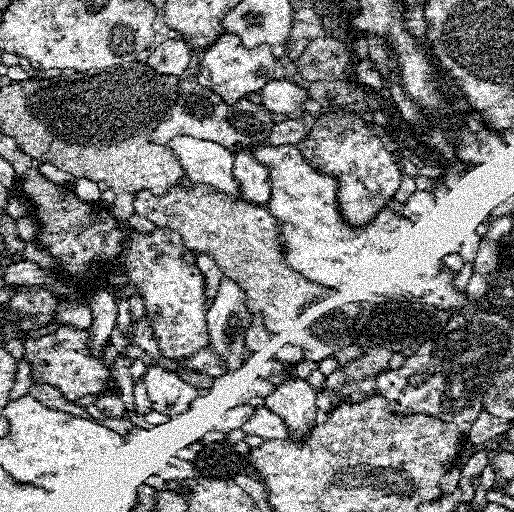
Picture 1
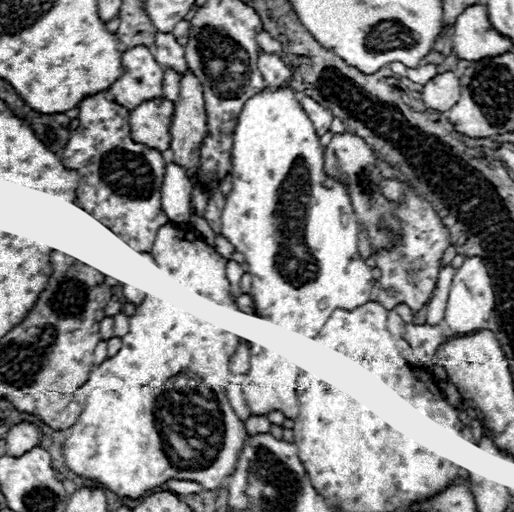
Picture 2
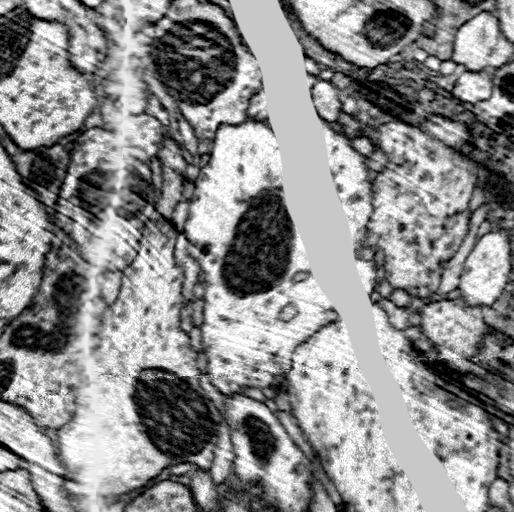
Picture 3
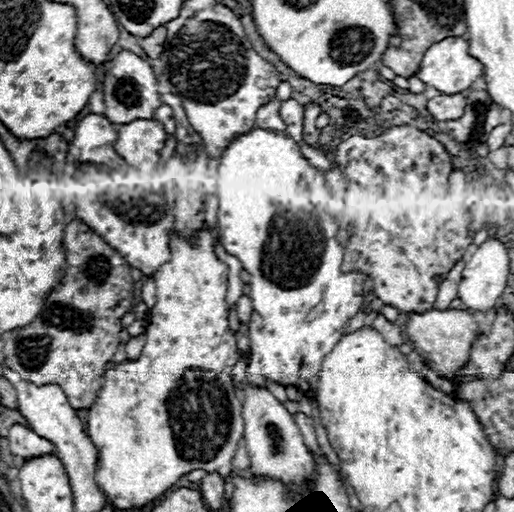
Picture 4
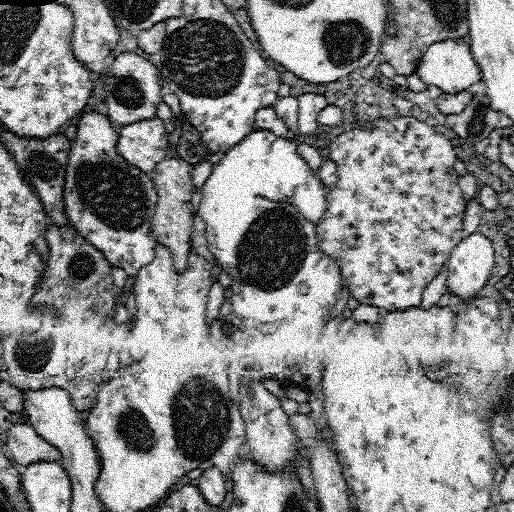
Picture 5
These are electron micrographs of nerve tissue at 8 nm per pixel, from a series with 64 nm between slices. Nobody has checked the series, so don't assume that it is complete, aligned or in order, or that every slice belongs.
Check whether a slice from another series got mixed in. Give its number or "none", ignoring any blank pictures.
1

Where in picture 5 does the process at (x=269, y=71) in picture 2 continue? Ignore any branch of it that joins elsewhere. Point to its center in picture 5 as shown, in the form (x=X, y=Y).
(x=266, y=120)

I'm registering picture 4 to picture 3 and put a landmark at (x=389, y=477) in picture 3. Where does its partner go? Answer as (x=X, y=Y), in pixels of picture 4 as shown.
(x=411, y=482)

